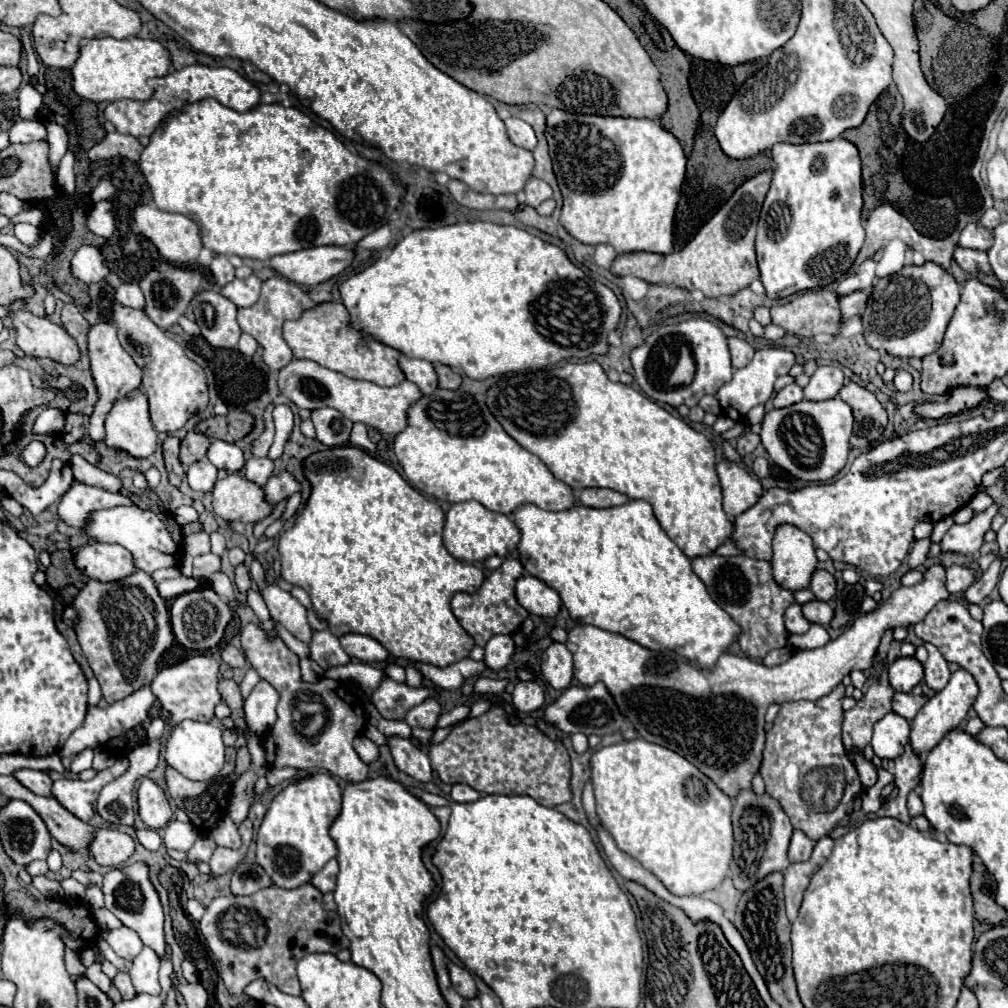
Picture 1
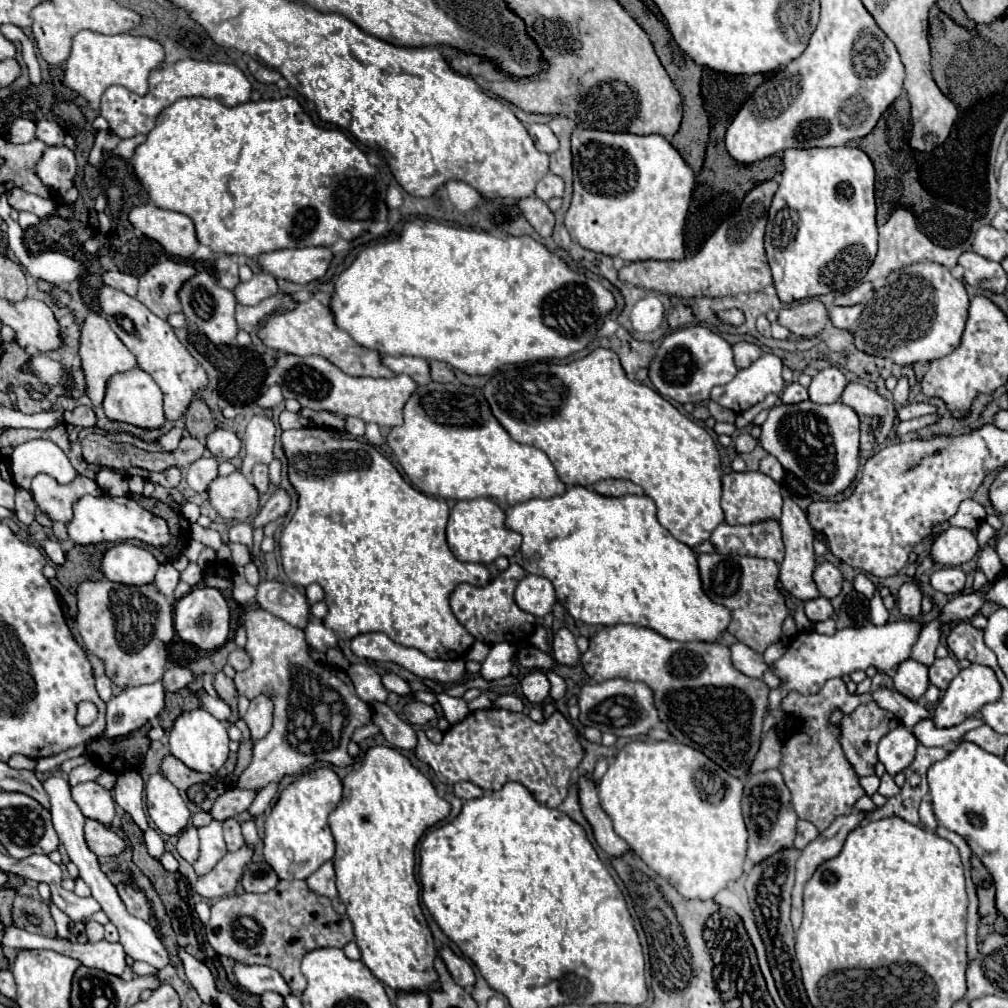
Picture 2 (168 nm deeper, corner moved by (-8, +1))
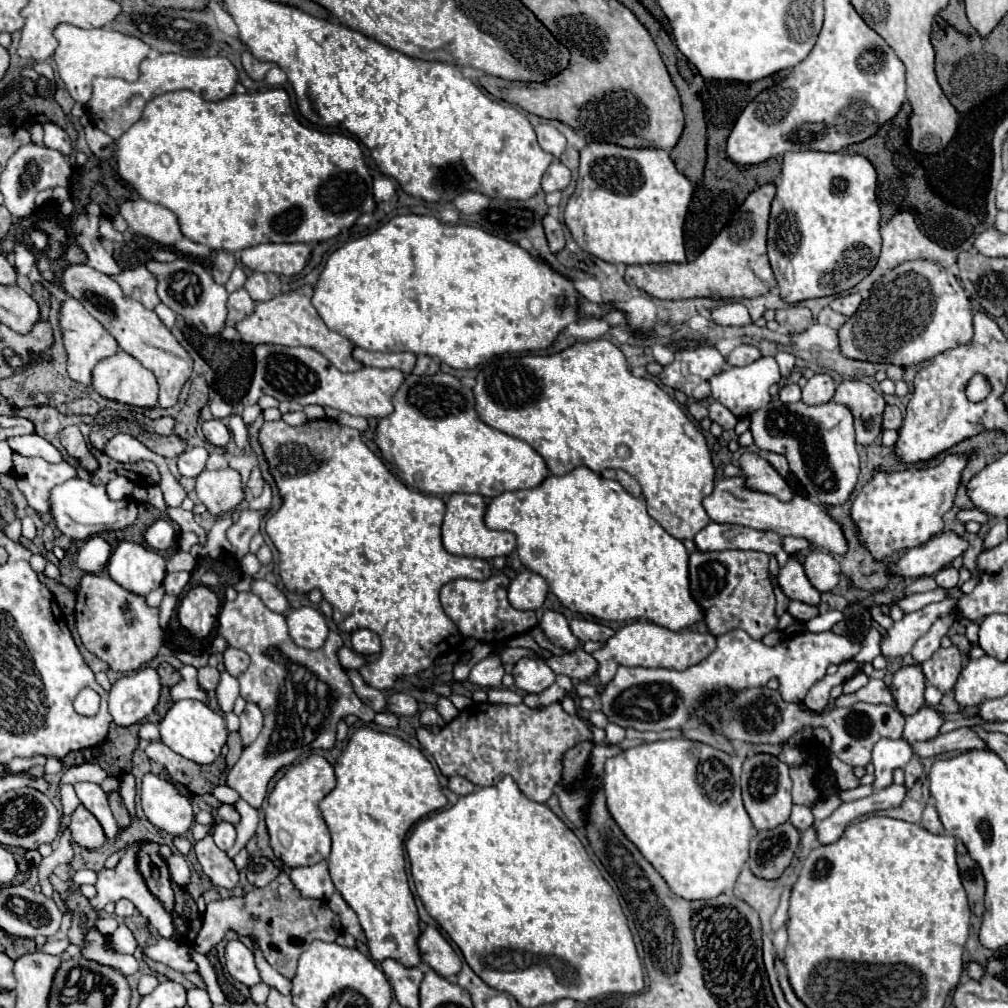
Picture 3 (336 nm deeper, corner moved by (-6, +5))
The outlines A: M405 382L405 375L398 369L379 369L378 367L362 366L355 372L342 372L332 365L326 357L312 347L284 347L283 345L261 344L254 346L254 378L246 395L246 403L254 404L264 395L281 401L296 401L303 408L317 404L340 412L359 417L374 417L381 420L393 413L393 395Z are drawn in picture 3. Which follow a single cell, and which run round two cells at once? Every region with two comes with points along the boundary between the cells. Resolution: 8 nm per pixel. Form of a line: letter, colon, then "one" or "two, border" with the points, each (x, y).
A: one

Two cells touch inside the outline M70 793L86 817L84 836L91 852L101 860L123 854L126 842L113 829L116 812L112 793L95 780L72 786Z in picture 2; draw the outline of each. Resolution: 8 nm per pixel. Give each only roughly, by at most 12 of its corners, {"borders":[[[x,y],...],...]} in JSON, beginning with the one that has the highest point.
{"borders":[[[94,780],[70,793],[84,817],[113,827],[114,796]],[[86,818],[85,842],[97,858],[123,854],[126,842],[113,827]]]}

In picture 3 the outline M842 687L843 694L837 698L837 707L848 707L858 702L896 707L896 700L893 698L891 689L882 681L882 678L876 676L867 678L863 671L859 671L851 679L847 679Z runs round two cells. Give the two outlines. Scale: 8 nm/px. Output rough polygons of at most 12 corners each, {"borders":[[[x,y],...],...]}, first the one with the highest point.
{"borders":[[[863,671],[847,679],[843,694],[851,695],[867,685],[867,678]],[[873,676],[851,695],[840,694],[837,707],[865,702],[896,707],[890,687]]]}

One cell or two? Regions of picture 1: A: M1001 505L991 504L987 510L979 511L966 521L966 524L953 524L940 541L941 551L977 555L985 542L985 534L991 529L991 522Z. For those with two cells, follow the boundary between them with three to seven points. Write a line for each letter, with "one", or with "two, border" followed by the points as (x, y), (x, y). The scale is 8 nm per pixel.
A: one

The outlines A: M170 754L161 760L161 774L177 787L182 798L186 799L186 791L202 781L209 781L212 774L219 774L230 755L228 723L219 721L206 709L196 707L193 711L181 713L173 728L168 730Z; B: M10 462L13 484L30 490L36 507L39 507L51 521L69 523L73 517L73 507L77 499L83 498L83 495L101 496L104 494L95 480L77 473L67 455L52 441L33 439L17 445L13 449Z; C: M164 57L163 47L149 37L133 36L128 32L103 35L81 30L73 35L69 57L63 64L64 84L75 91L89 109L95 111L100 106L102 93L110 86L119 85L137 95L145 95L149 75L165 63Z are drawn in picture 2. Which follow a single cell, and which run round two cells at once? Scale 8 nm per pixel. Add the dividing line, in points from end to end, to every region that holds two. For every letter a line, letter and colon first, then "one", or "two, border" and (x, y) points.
A: two, border (169, 754), (174, 755), (194, 770), (211, 774)
B: two, border (77, 473), (70, 481), (61, 483), (49, 474), (39, 472), (31, 480), (30, 490)
C: one

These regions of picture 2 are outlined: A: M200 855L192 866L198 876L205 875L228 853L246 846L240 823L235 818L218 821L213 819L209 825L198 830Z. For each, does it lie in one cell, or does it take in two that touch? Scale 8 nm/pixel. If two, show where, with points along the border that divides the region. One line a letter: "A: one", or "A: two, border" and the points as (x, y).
A: two, border (222, 822), (223, 840), (228, 850)

